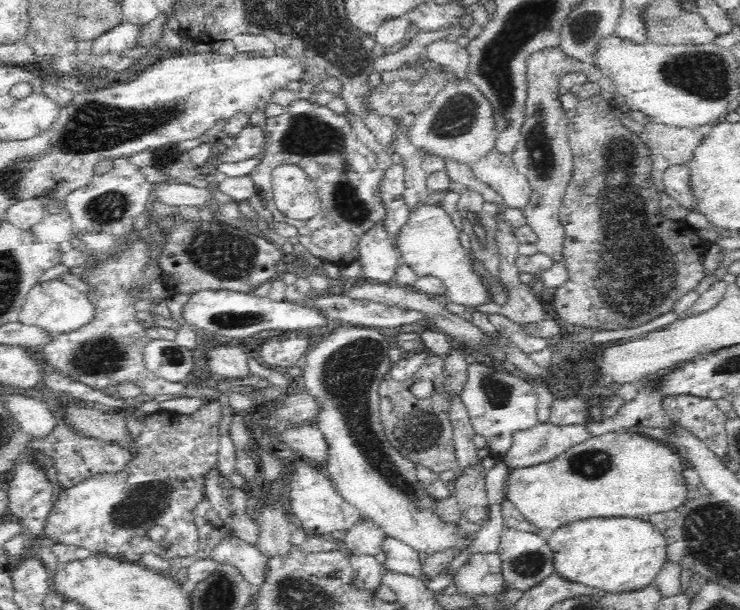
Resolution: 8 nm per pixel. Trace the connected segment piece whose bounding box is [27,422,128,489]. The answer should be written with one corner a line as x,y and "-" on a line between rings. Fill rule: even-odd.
59,422
43,439
29,437
27,452
30,451
34,451
34,453
41,451
52,458
56,472
58,472
61,489
74,488
77,484
82,484
94,476
118,476
124,472
124,468
128,464
127,456
121,448
104,444
80,433
74,433
62,422

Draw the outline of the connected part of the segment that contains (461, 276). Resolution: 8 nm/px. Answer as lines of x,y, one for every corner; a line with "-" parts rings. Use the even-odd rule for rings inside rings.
424,205
409,214
408,225
400,236
400,247
404,256
403,264
409,266
418,277
428,274
440,277
445,282
447,292
444,296
447,301
469,307
487,302
484,287
470,269
465,249
460,244
459,232
440,205

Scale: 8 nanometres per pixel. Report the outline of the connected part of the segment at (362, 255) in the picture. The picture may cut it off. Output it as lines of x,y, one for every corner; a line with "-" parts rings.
384,226
377,227
360,242
357,262
362,280
380,285
393,283
401,261
390,245

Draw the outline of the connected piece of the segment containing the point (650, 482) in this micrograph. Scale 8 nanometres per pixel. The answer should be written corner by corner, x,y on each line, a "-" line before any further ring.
608,432
571,446
548,462
512,469
505,496
535,526
537,533
547,539
565,524
590,518
639,519
675,510
683,504
686,496
687,488
681,473
684,465
679,456
660,441
642,434

